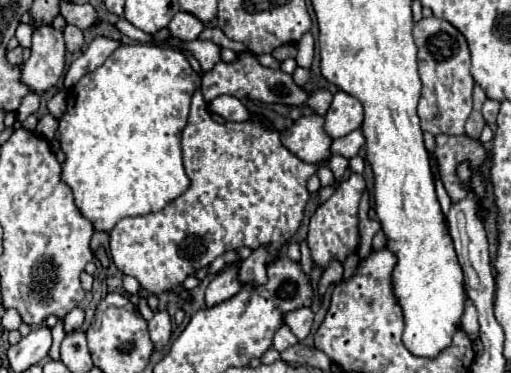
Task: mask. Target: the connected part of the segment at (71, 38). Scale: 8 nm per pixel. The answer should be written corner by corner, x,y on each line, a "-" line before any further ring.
66,25
64,27
64,41
66,41
66,51
74,53
74,51
80,51
82,45
84,45
84,35
78,27
74,25

